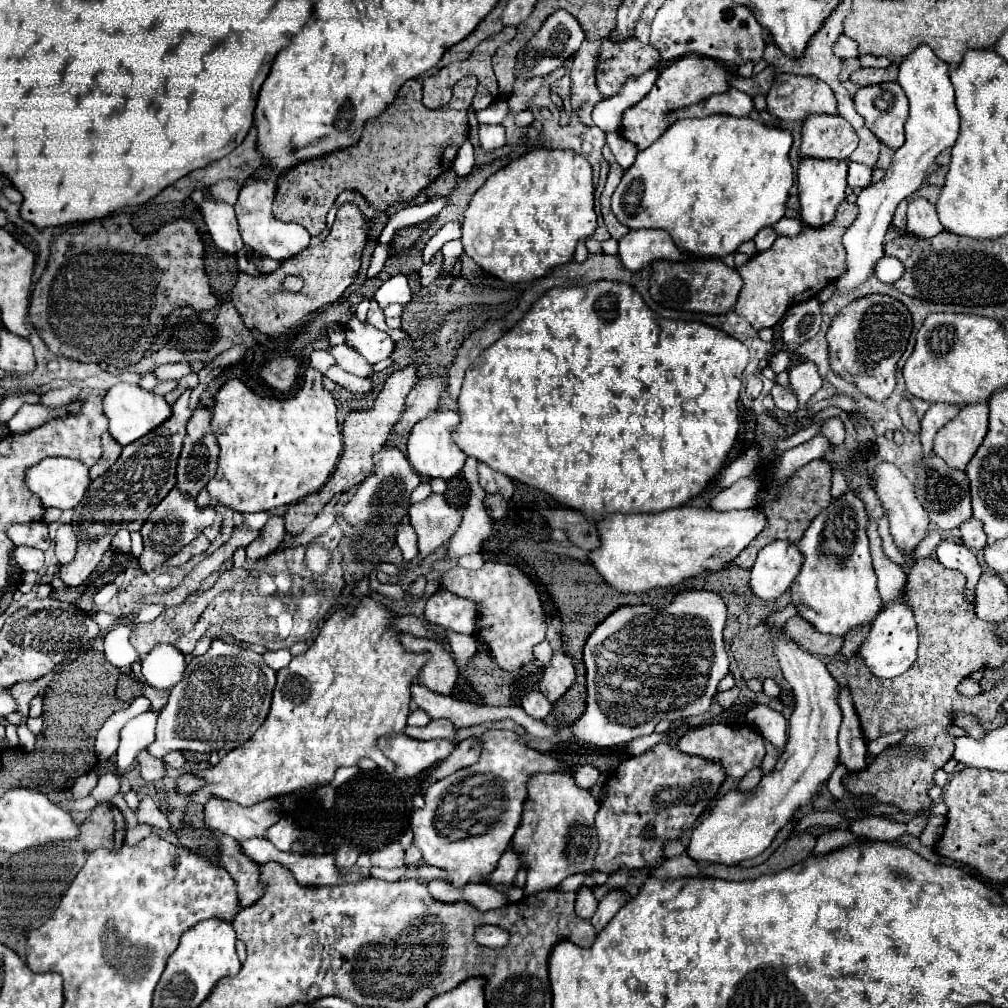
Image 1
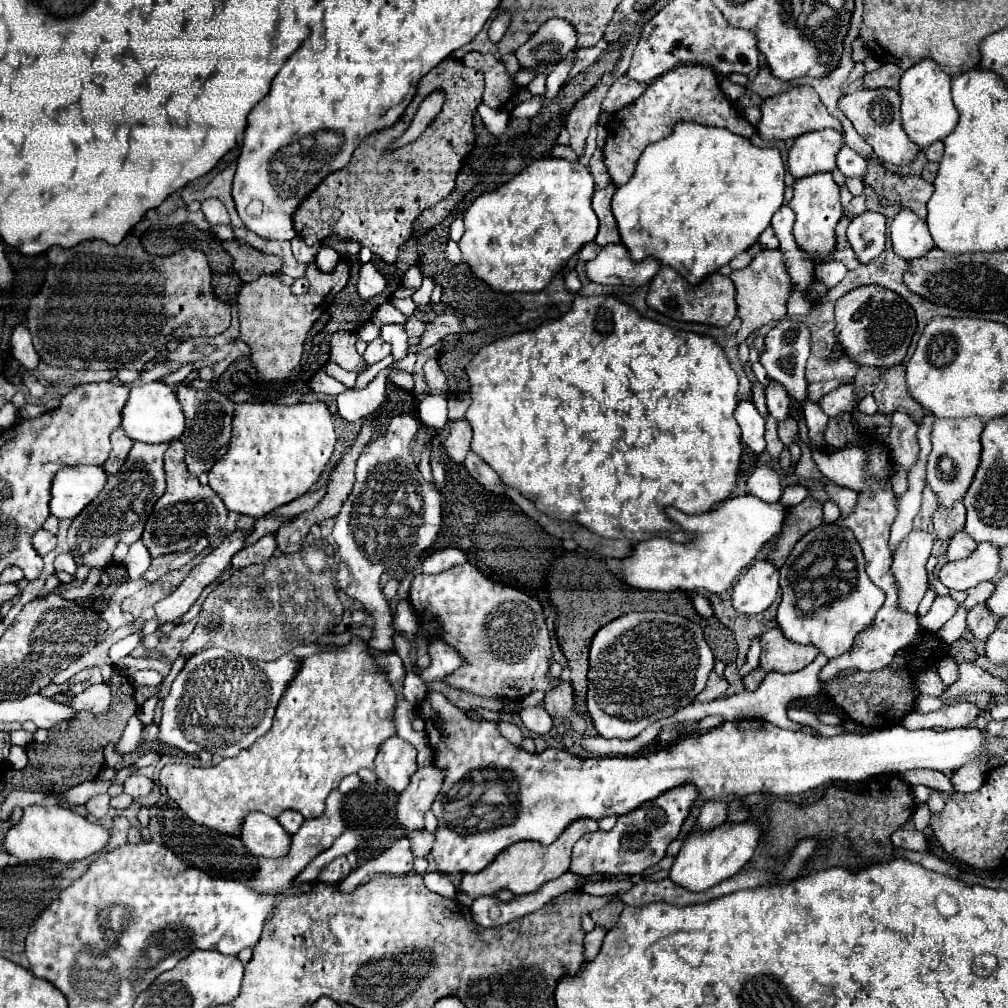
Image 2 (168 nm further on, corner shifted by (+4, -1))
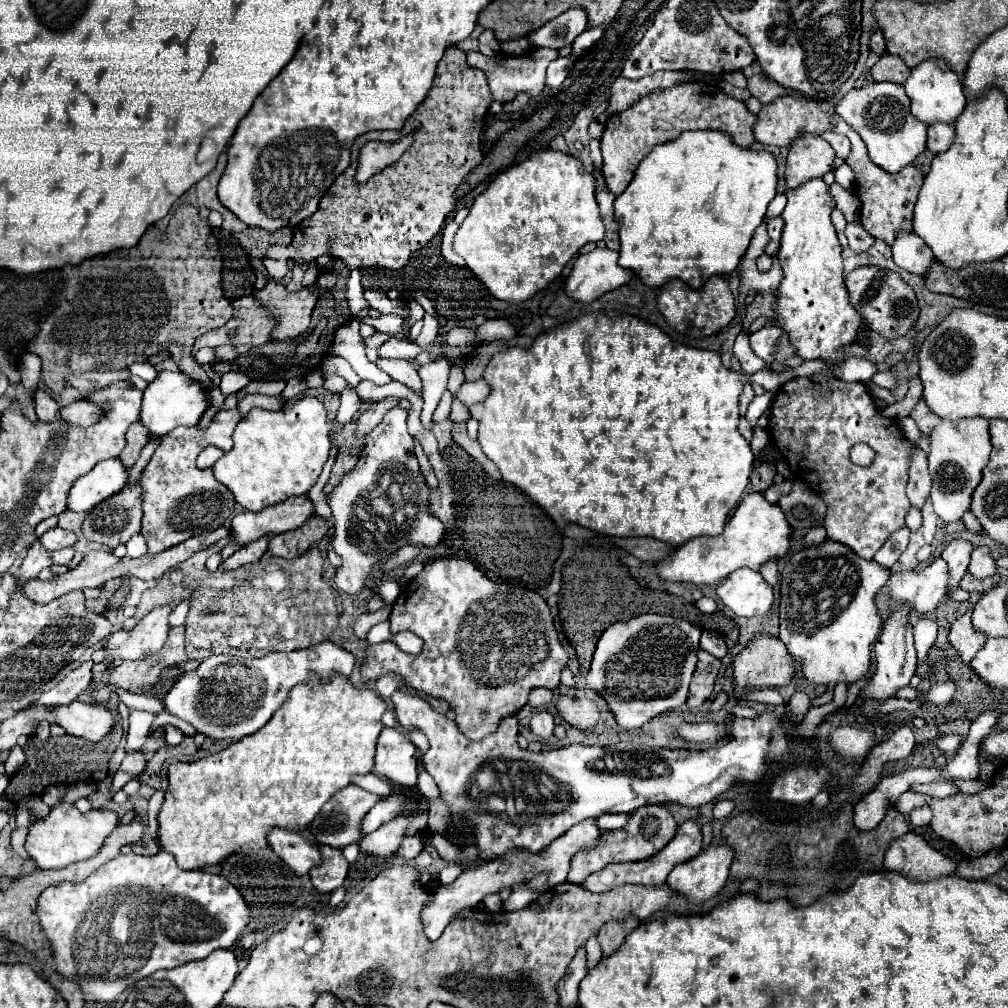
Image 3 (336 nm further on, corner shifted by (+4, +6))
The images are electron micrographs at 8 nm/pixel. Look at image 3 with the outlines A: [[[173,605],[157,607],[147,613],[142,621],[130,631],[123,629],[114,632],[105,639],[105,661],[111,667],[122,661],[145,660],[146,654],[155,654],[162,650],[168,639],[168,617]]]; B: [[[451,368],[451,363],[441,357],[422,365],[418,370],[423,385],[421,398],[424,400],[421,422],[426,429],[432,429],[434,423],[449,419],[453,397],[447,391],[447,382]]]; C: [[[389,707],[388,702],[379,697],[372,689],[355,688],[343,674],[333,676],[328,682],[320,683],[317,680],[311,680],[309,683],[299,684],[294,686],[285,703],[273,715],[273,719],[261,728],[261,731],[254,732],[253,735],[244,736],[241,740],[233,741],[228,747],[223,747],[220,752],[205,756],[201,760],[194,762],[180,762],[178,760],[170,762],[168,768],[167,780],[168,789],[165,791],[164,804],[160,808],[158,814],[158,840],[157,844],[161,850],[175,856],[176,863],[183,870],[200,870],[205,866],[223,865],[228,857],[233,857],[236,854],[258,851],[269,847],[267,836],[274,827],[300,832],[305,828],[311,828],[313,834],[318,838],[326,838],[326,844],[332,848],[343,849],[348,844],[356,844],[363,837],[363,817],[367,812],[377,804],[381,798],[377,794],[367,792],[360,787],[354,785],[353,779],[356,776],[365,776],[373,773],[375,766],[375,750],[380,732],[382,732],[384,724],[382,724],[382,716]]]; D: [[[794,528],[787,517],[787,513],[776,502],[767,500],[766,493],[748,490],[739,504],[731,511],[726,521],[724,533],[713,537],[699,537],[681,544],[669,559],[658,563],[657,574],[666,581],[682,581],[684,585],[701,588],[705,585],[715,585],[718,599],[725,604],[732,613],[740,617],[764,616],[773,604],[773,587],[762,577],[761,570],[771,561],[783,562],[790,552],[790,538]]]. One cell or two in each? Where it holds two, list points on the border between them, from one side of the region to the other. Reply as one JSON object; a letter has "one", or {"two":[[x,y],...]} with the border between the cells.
{"A":"one","B":{"two":[[446,390],[439,399],[432,414],[431,419],[433,423]]},"C":{"two":[[352,783],[342,787],[320,808],[313,817],[310,827]]},"D":{"two":[[758,571],[749,567],[738,567],[716,586]]}}

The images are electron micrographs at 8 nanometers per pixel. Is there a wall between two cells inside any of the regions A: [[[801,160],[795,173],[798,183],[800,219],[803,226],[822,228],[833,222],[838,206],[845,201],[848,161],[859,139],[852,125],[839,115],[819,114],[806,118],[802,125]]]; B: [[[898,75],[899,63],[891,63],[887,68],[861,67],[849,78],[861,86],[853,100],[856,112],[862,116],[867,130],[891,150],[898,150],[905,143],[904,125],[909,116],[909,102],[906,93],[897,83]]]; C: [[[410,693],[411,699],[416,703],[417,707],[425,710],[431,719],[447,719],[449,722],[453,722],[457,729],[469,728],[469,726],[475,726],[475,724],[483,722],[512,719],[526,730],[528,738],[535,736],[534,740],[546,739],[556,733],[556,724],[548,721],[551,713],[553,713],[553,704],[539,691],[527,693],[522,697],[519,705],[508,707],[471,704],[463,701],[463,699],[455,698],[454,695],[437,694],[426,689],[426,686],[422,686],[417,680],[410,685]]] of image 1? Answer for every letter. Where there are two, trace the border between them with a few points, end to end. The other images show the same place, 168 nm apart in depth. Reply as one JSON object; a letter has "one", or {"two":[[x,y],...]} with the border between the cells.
{"A":{"two":[[802,160],[825,160],[847,161]]},"B":{"two":[[896,81],[887,81],[861,87]]},"C":{"two":[[520,704],[532,717],[548,721]]}}

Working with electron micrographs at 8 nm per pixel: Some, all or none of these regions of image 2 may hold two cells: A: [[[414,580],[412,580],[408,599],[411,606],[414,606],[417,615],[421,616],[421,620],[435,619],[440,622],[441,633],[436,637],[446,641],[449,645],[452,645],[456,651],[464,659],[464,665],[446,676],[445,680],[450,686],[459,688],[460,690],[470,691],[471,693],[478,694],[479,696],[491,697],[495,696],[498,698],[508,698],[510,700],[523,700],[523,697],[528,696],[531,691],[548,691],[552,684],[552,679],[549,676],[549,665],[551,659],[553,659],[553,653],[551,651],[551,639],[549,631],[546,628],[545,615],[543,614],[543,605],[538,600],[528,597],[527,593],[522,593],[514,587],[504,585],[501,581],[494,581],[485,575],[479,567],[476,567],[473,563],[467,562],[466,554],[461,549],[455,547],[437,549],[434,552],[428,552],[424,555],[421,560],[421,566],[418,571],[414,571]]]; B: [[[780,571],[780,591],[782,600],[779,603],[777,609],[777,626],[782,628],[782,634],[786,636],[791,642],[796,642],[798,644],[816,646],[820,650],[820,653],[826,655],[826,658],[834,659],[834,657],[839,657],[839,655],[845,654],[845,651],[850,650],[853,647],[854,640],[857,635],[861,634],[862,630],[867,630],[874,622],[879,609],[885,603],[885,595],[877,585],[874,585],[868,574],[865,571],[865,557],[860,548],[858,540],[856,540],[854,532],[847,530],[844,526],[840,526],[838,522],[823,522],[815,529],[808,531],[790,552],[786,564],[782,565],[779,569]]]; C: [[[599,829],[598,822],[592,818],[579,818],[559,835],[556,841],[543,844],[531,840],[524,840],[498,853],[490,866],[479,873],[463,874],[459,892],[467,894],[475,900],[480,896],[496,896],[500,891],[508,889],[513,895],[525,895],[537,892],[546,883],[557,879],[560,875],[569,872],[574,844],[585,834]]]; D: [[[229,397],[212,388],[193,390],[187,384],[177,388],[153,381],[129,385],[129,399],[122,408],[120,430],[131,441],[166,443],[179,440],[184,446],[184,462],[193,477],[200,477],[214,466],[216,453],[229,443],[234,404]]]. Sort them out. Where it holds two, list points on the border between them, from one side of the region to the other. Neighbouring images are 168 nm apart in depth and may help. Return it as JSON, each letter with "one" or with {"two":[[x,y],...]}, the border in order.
{"A":{"two":[[466,562],[458,563],[434,573],[424,573],[419,570]]},"B":"one","C":"one","D":{"two":[[177,388],[176,395],[184,415],[184,429],[178,439]]}}

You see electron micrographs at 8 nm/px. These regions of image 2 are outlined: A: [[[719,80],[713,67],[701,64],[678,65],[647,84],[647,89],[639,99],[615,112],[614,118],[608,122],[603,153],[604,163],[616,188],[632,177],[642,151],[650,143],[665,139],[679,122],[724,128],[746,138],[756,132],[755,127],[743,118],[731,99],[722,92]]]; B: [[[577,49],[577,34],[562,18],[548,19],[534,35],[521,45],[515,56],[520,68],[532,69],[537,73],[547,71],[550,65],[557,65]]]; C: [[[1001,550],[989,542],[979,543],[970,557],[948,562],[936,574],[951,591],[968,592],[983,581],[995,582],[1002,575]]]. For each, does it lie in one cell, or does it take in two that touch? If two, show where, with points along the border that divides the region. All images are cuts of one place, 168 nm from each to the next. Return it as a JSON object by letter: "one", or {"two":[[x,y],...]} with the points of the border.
{"A":"one","B":"one","C":"one"}

